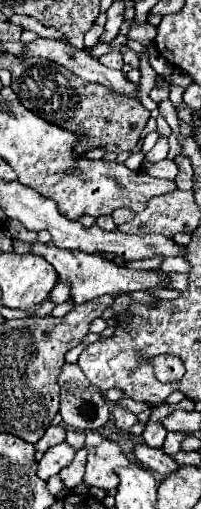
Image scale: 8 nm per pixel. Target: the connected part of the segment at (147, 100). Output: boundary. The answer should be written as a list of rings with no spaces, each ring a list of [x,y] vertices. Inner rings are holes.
[[[144,51],[140,53],[140,92],[137,100],[149,111],[156,109],[158,105],[152,101],[149,94],[151,90],[156,86],[157,73],[154,71],[148,61],[148,52]]]

